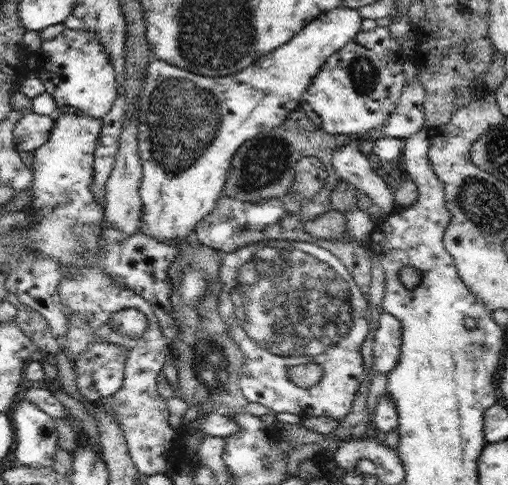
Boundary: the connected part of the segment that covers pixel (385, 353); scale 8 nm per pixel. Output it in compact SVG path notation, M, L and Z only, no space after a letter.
M380 314L378 329L374 335L374 366L371 375L378 373L387 376L398 364L400 358L402 327L400 321L394 315Z

